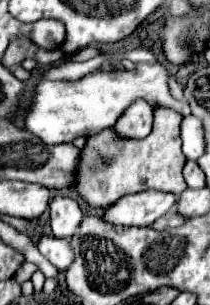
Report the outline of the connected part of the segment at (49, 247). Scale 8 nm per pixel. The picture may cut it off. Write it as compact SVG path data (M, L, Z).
M41 237L39 239L39 251L57 267L57 271L67 271L75 259L71 243L67 239Z

